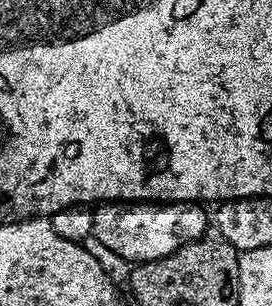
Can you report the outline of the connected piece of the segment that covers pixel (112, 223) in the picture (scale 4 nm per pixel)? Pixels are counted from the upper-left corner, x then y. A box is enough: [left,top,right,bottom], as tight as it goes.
[93,203,209,263]

